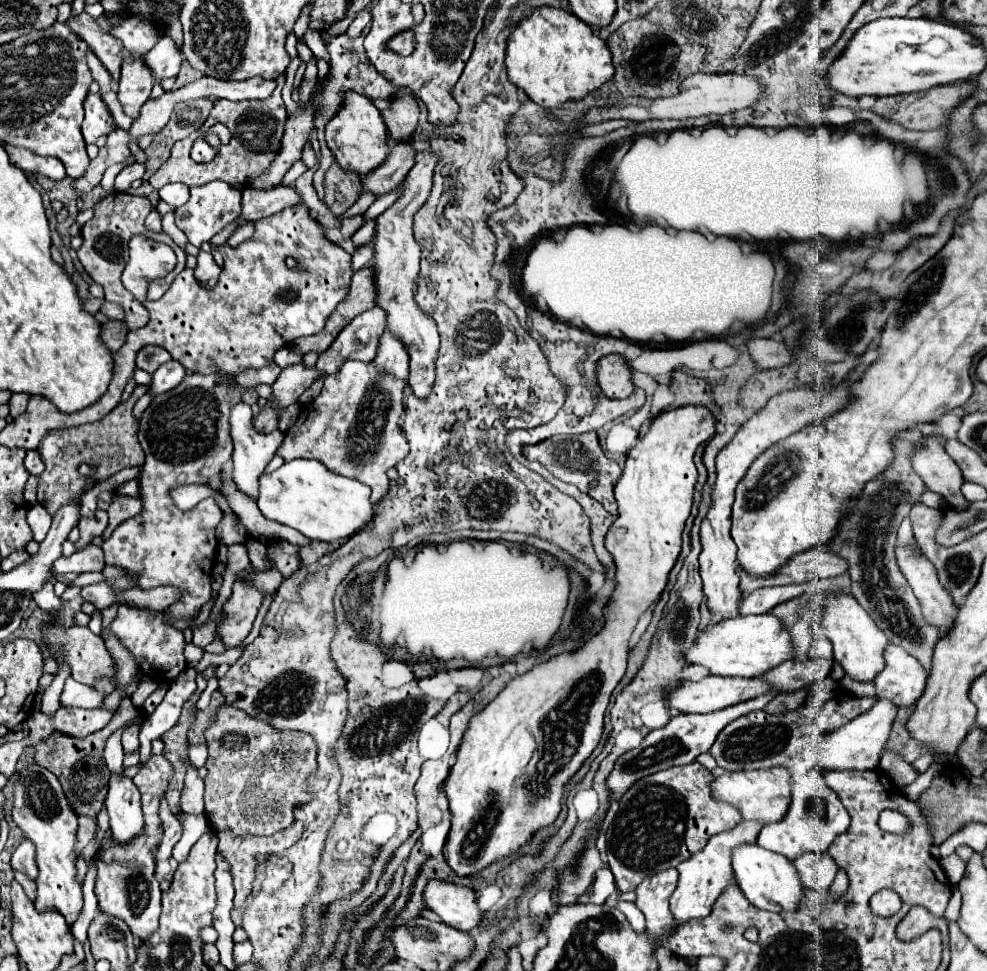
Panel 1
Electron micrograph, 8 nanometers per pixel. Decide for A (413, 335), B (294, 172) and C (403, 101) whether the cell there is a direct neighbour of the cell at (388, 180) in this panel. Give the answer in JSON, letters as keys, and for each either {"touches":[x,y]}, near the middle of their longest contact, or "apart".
{"A":{"touches":[409,170]},"B":"apart","C":{"touches":[402,142]}}

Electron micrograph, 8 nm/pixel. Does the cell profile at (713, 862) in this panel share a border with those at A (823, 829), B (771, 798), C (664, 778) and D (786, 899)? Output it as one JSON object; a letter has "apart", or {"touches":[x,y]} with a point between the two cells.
{"A":{"touches":[758,833]},"B":{"touches":[753,820]},"C":{"touches":[707,842]},"D":{"touches":[731,859]}}

